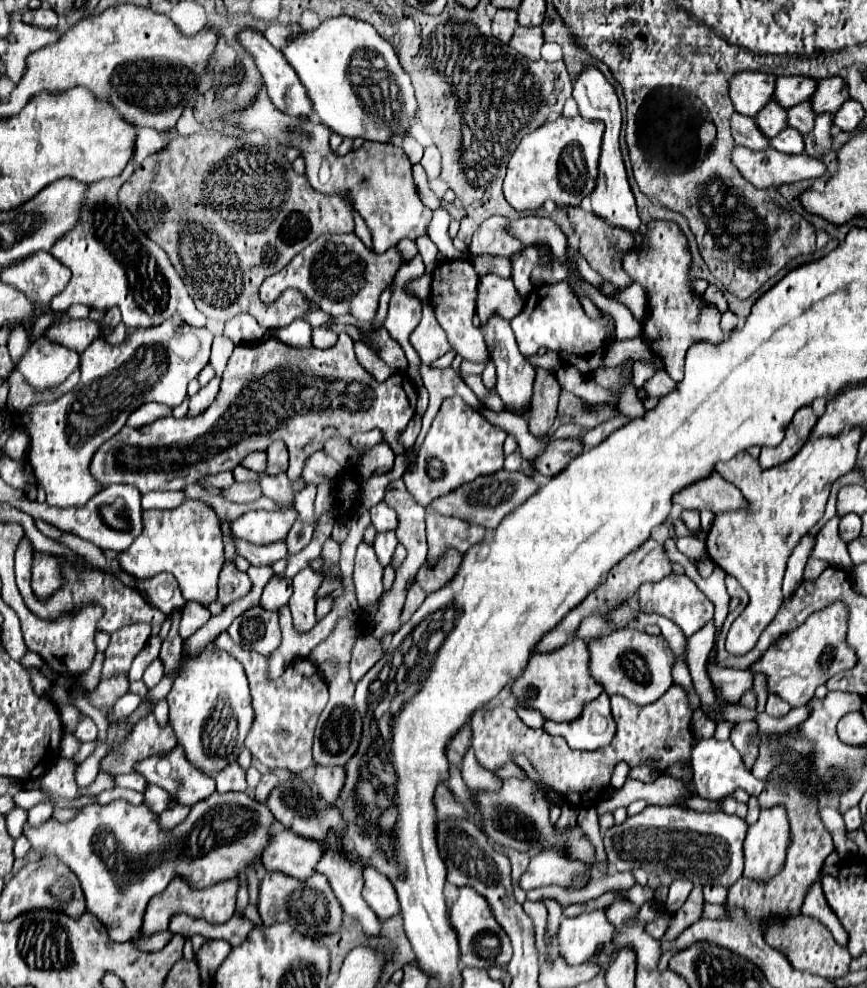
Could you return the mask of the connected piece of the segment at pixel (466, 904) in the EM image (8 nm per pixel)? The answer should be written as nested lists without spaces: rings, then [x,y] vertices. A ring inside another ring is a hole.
[[[459,887],[457,901],[449,907],[451,923],[457,931],[459,939],[459,951],[461,951],[461,965],[463,967],[477,967],[477,969],[489,969],[493,965],[505,967],[509,963],[511,955],[511,943],[501,925],[497,923],[493,911],[489,909],[489,903],[483,895],[473,891],[471,887]]]

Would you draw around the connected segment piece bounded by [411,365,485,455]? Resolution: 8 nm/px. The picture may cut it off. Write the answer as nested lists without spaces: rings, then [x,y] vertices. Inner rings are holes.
[[[423,365],[421,367],[421,377],[423,377],[423,383],[425,383],[427,391],[429,391],[429,409],[423,415],[423,429],[421,429],[421,433],[419,433],[419,437],[417,437],[415,445],[413,445],[413,453],[411,455],[417,455],[421,443],[423,443],[423,439],[425,439],[429,427],[431,427],[431,419],[437,415],[439,405],[441,405],[443,399],[459,395],[475,411],[483,411],[485,409],[485,405],[475,397],[475,393],[467,387],[467,383],[461,379],[461,375],[455,369],[451,369],[451,367],[433,369],[433,367]]]

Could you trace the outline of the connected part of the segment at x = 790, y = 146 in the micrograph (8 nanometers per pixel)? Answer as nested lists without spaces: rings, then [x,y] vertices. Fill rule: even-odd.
[[[787,127],[785,131],[781,131],[781,135],[773,137],[773,149],[781,153],[803,153],[805,151],[803,135],[797,129]]]

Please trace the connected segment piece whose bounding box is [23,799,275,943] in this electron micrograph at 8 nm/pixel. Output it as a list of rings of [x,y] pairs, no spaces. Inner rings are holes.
[[[117,799],[107,805],[87,805],[67,823],[51,817],[39,827],[25,825],[23,835],[43,857],[51,855],[61,859],[77,875],[85,893],[87,911],[105,923],[113,939],[123,943],[141,931],[141,919],[149,899],[165,891],[173,873],[185,875],[193,887],[233,879],[261,859],[269,845],[273,823],[275,817],[265,803],[257,809],[191,809],[183,823],[163,833],[157,827],[157,815],[145,805],[135,807]],[[109,837],[113,837],[115,849],[121,849],[127,871],[107,865],[105,841]],[[111,875],[115,881],[111,881]]]

